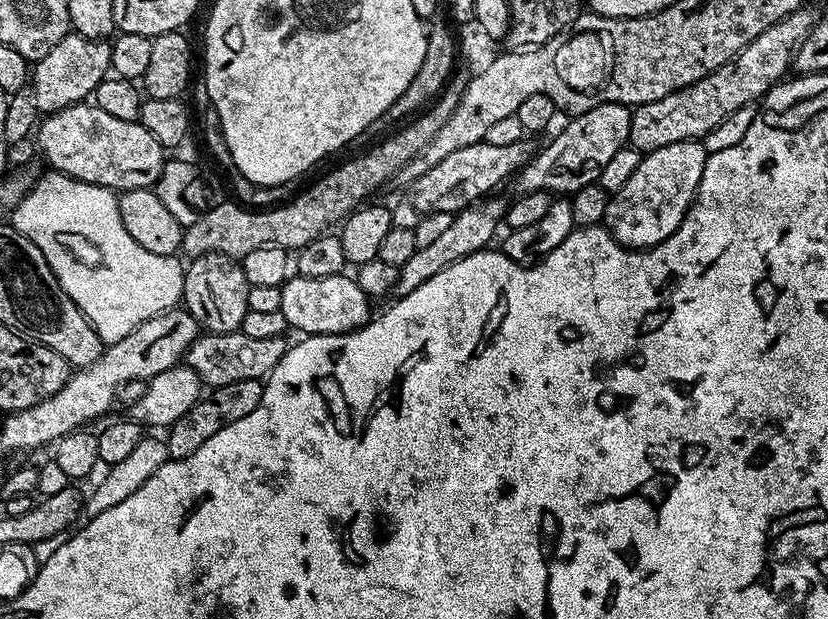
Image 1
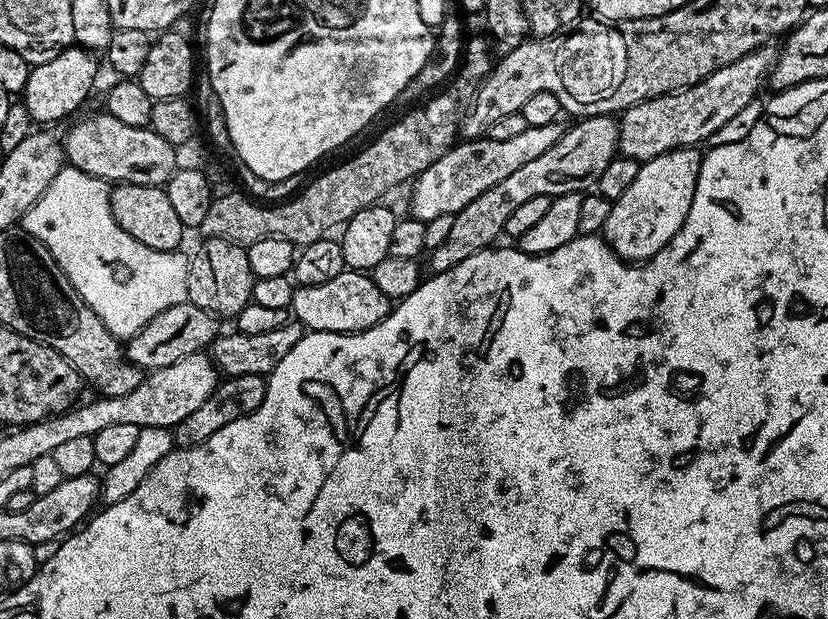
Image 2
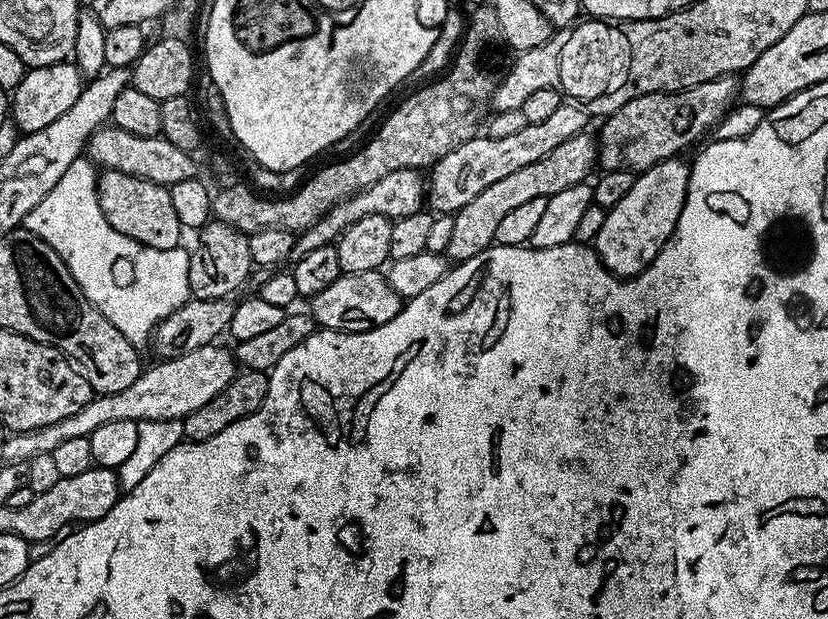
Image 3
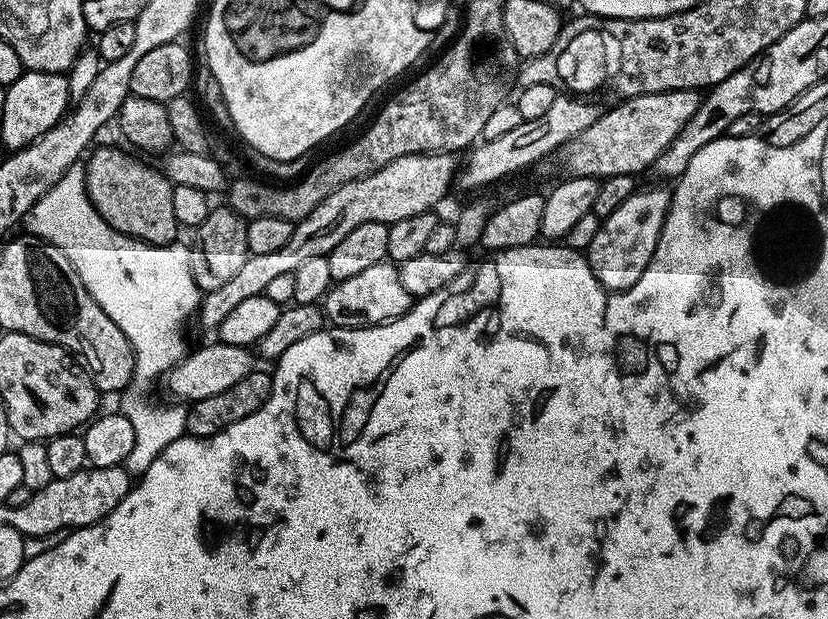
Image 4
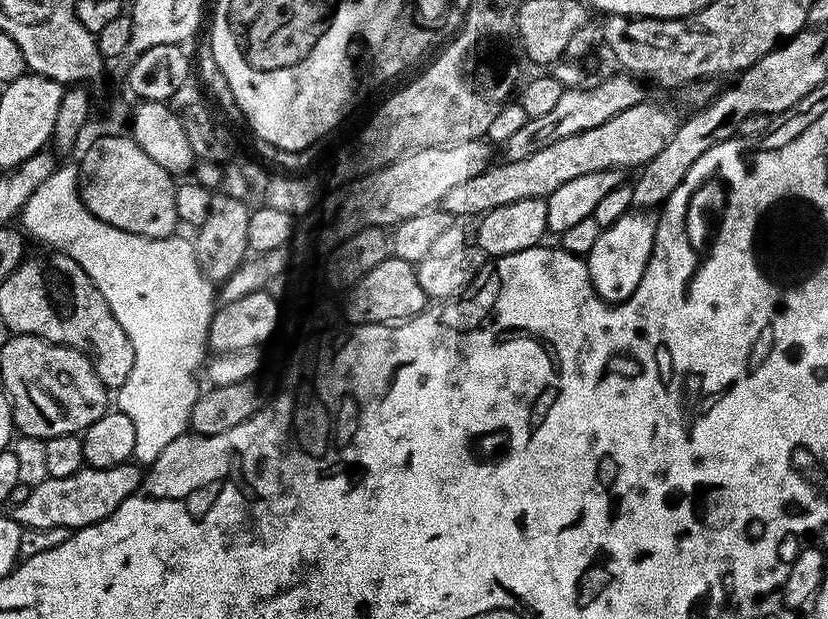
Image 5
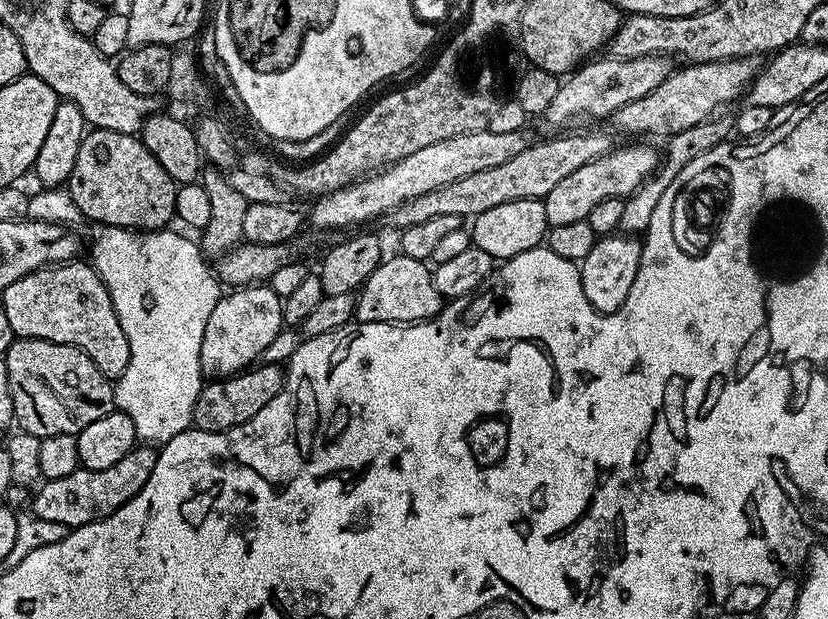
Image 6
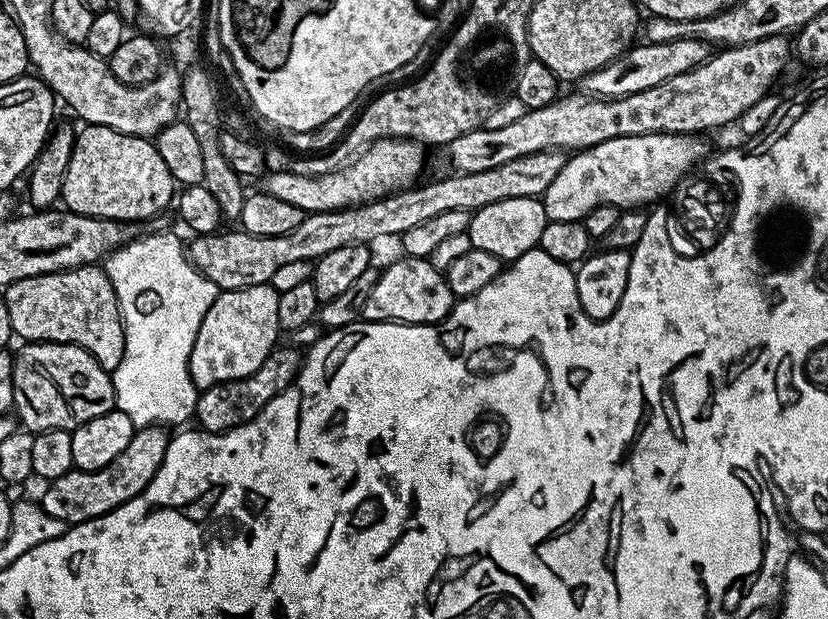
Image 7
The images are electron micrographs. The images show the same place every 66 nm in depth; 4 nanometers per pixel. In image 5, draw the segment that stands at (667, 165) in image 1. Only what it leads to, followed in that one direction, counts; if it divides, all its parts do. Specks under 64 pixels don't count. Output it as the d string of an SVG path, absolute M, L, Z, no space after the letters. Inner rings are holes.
M648 210L627 212L618 222L600 230L598 242L589 250L586 263L594 290L607 304L620 304L638 290L638 282L642 282L642 274L650 262L655 233L656 216Z

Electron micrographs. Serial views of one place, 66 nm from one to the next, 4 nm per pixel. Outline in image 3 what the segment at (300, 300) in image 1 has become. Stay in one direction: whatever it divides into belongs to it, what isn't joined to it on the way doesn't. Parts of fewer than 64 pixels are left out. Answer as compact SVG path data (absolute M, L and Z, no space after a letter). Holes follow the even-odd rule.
M383 271L350 274L345 272L322 294L311 297L310 315L321 329L329 332L365 332L371 328L390 322L399 314L402 297L390 286L387 275Z

